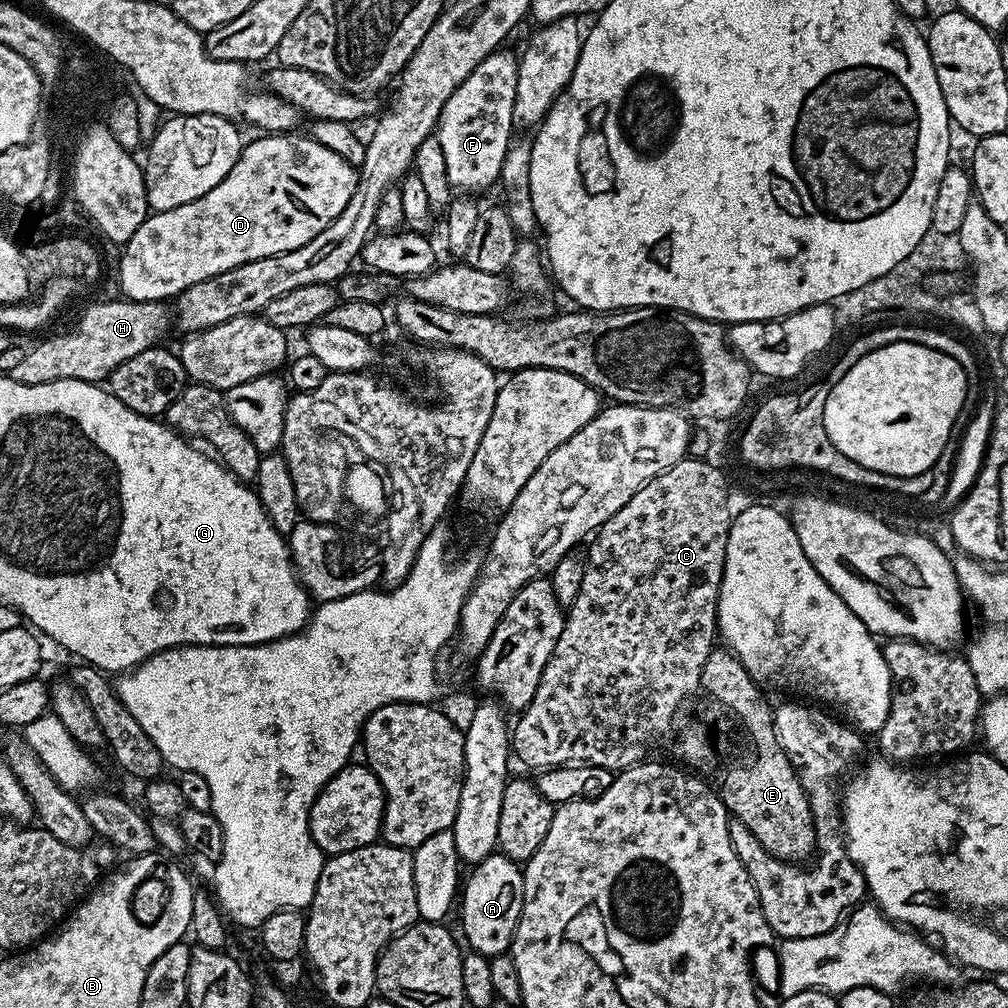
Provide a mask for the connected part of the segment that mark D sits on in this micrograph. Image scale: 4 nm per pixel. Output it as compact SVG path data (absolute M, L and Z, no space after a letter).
M264 134L253 144L245 143L234 168L204 196L174 210L148 215L123 245L120 288L124 292L121 293L129 300L167 301L179 296L194 282L214 278L214 274L234 270L251 260L298 250L298 246L306 246L310 238L338 218L346 202L350 202L350 194L354 194L357 169L307 135L294 135Z

